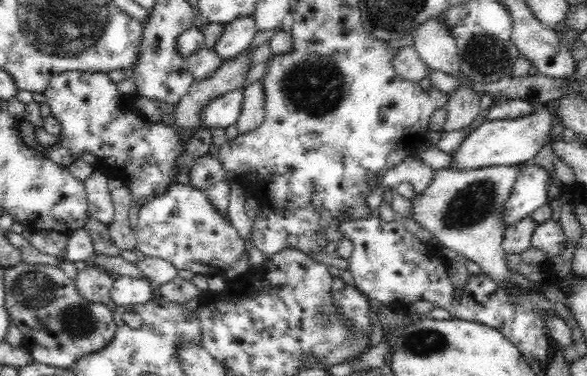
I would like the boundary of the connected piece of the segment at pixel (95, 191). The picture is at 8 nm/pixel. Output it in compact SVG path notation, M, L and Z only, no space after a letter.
M95 171L87 180L84 180L89 216L95 217L104 225L113 222L113 203L111 203L108 187L109 177L109 174Z

